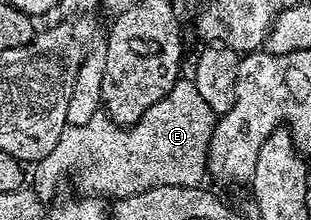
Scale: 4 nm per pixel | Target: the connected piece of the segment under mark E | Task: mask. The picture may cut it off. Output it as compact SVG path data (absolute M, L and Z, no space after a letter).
M180 78L179 82L173 85L173 89L169 89L169 93L165 97L161 97L161 101L157 101L157 105L153 105L147 110L136 123L130 124L130 127L126 127L113 122L110 115L103 110L95 112L93 117L81 127L72 127L70 125L63 128L61 135L57 139L56 148L49 156L43 158L41 162L34 164L33 171L33 184L31 184L32 190L36 194L43 195L45 191L53 191L57 187L57 183L65 178L67 175L74 175L79 179L80 183L91 189L92 194L102 195L112 198L123 198L125 196L133 196L137 193L145 193L145 189L153 189L154 187L160 187L161 185L181 185L182 187L198 187L208 178L209 172L207 170L207 146L211 140L211 134L215 128L216 115L213 113L213 109L209 109L209 101L205 101L205 97L201 97L201 93L197 93L197 85L190 78Z

